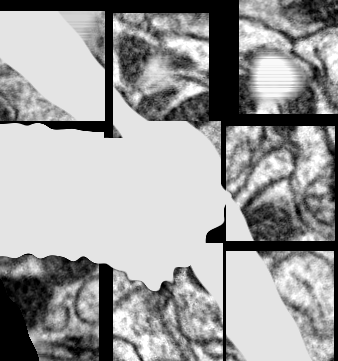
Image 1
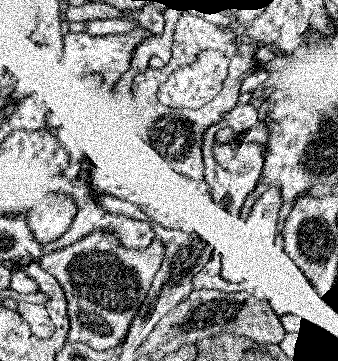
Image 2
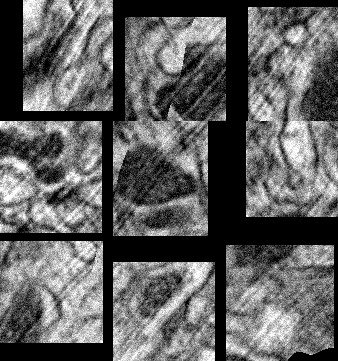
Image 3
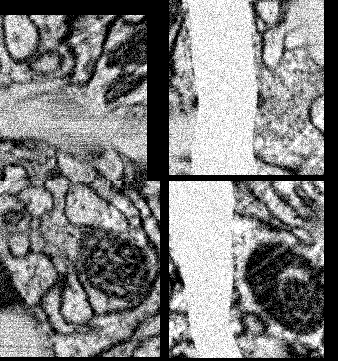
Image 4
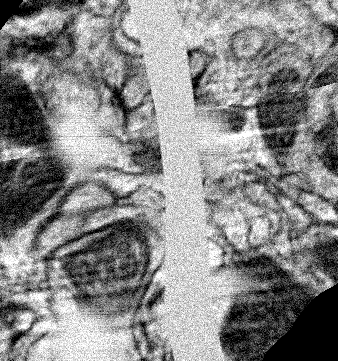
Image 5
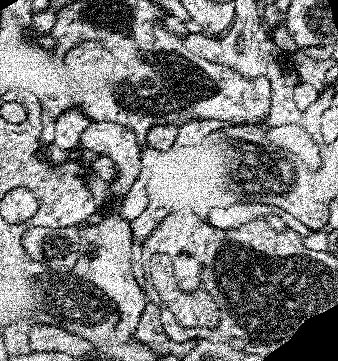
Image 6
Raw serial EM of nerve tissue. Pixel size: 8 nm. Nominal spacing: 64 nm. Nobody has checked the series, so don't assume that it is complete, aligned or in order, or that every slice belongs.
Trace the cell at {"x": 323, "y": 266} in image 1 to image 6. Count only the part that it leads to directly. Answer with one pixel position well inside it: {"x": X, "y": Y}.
{"x": 291, "y": 137}

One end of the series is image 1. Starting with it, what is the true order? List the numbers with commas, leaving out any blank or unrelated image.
1, 2, 3, 4, 5, 6

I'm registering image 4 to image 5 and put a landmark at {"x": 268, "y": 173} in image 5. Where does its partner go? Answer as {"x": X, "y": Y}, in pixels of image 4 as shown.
{"x": 56, "y": 85}

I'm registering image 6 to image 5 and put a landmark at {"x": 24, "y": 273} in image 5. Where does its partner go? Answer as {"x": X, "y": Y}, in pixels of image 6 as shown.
{"x": 247, "y": 103}

